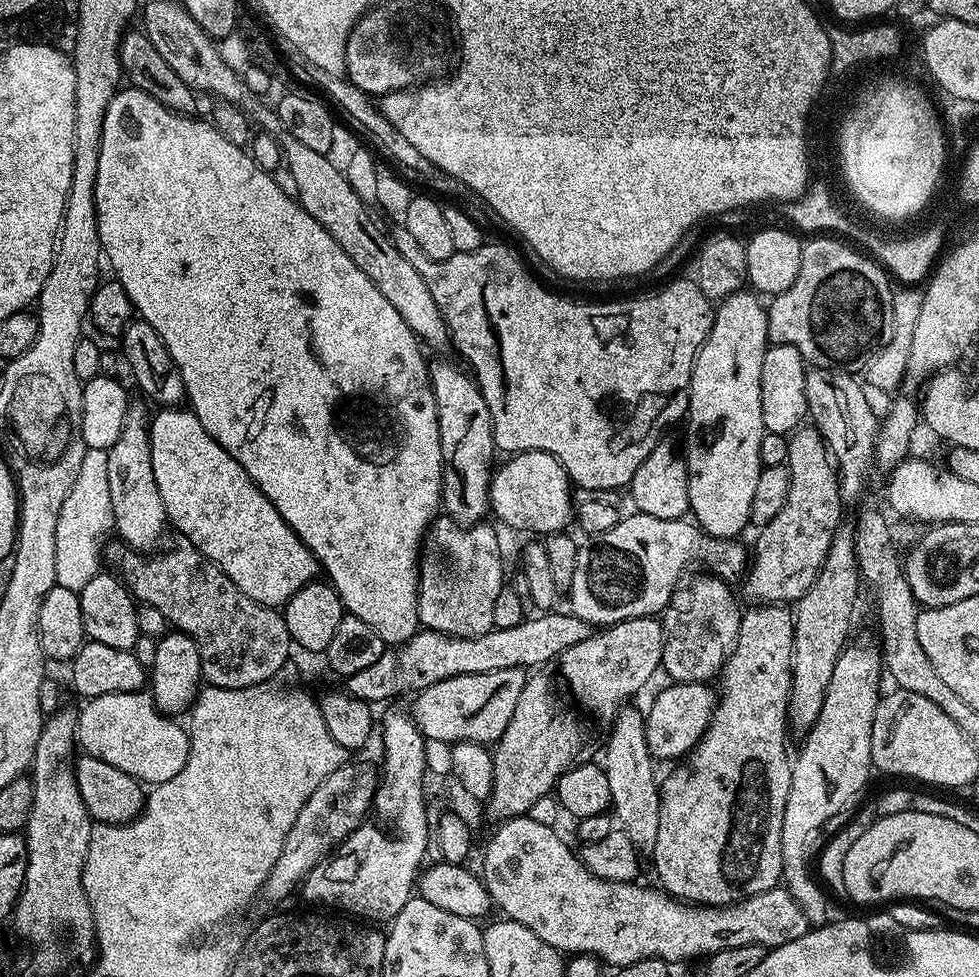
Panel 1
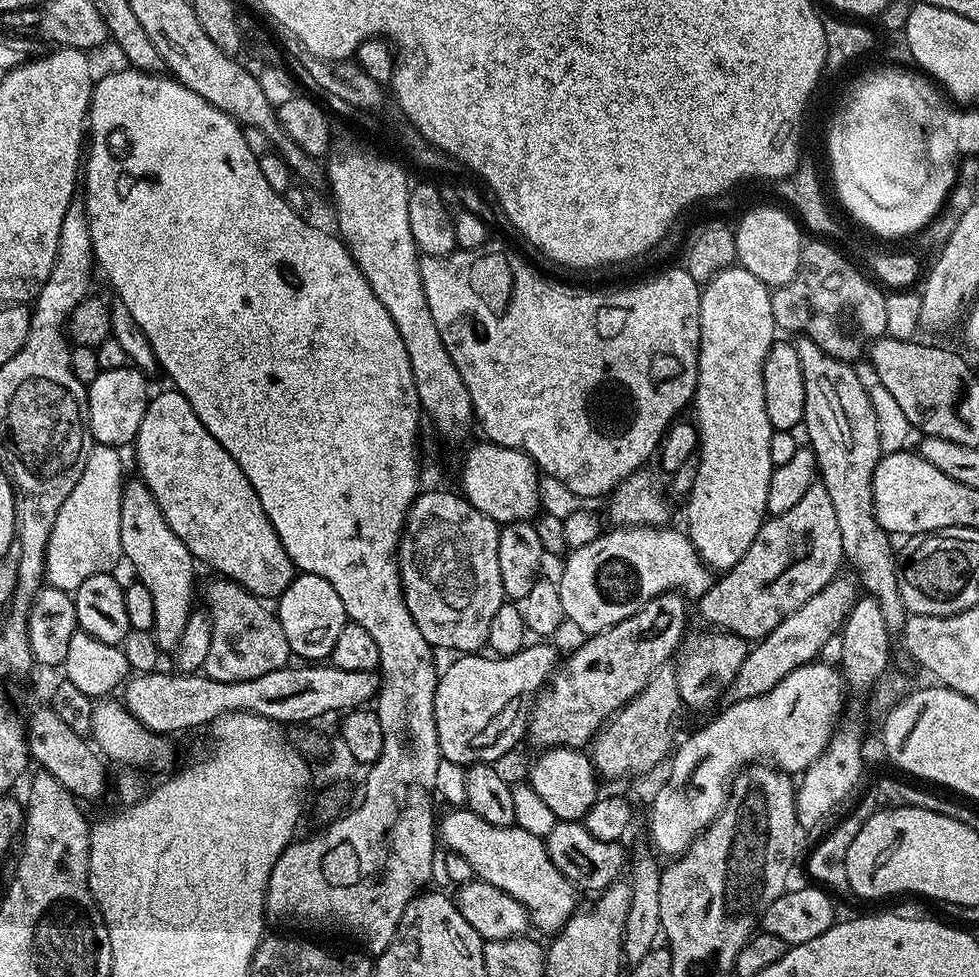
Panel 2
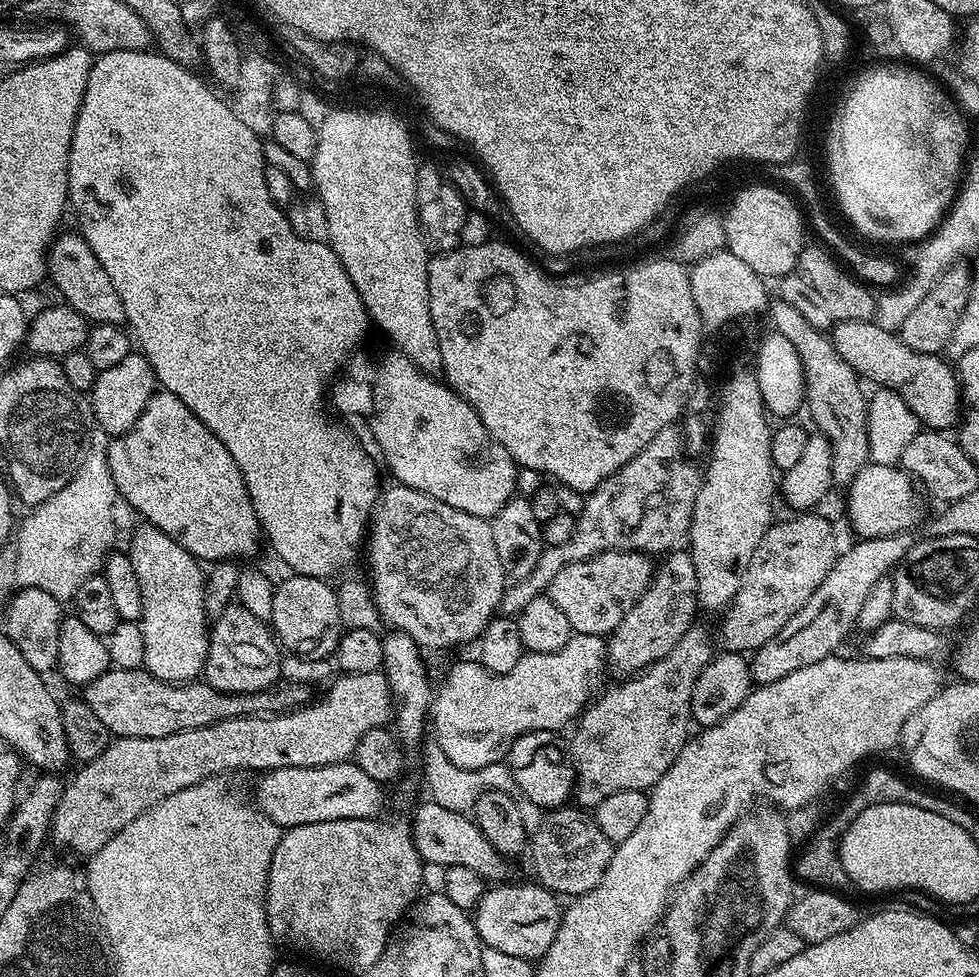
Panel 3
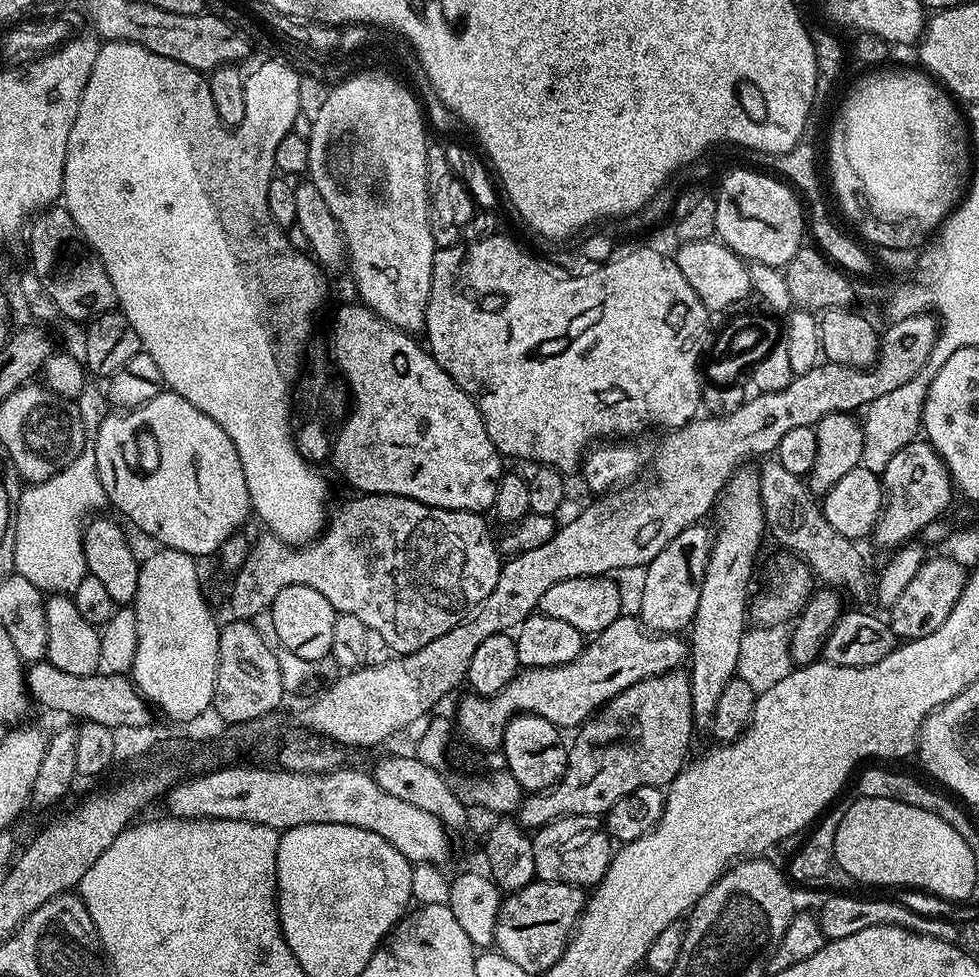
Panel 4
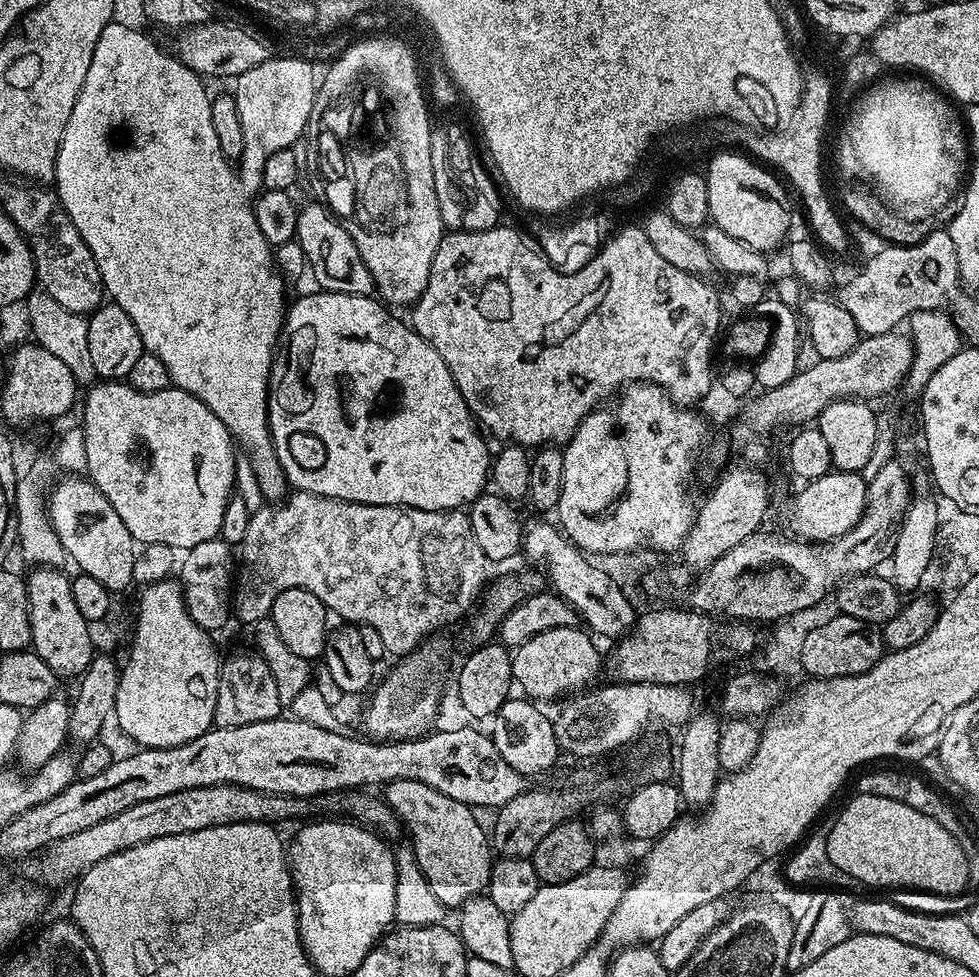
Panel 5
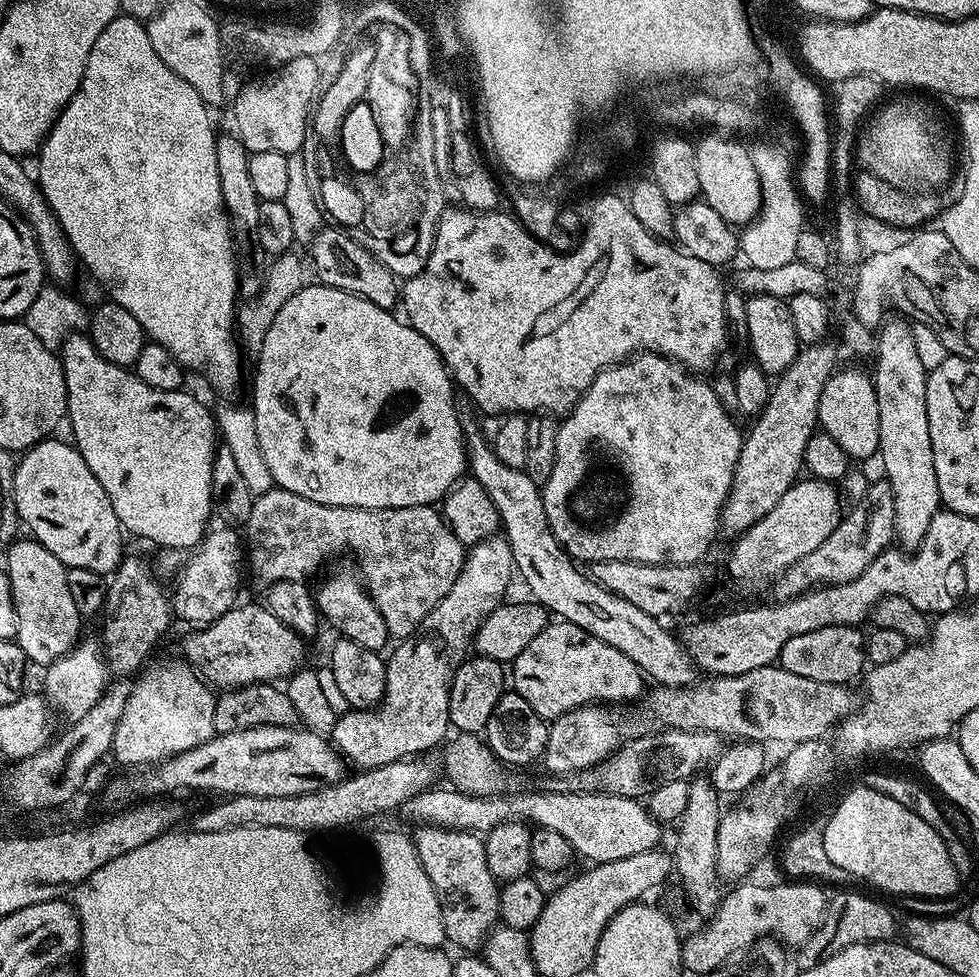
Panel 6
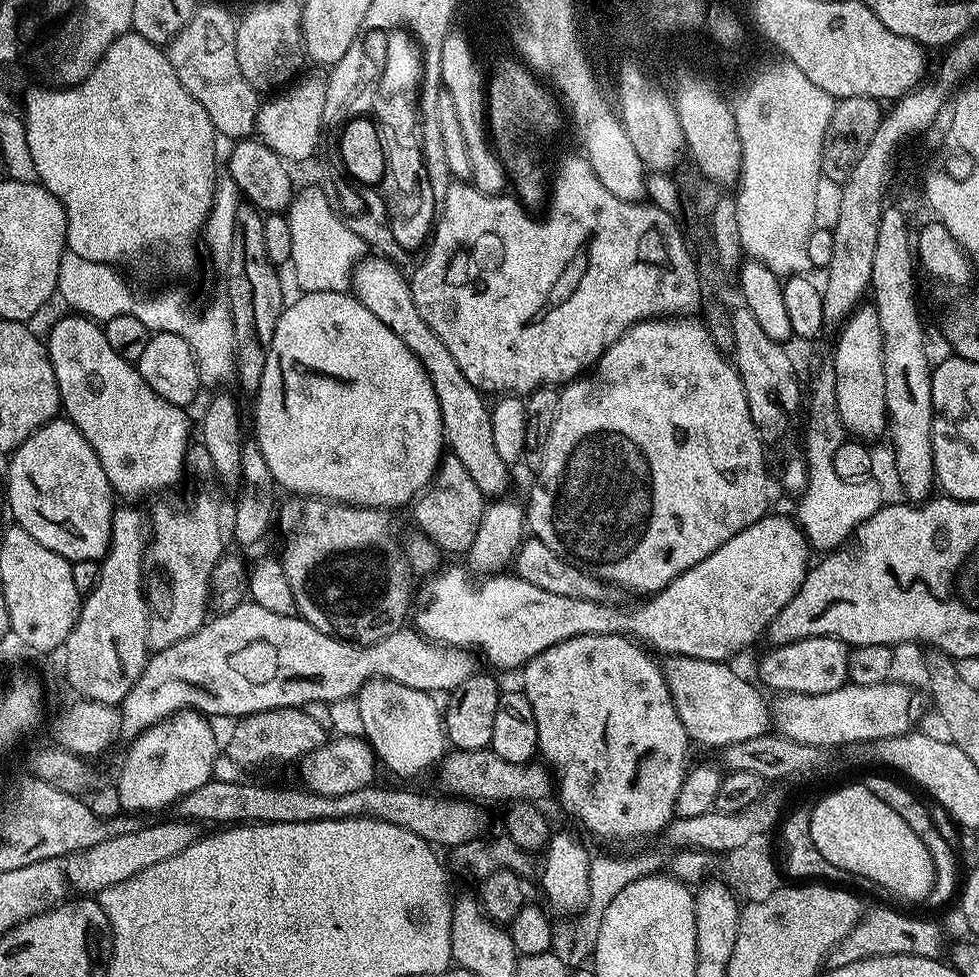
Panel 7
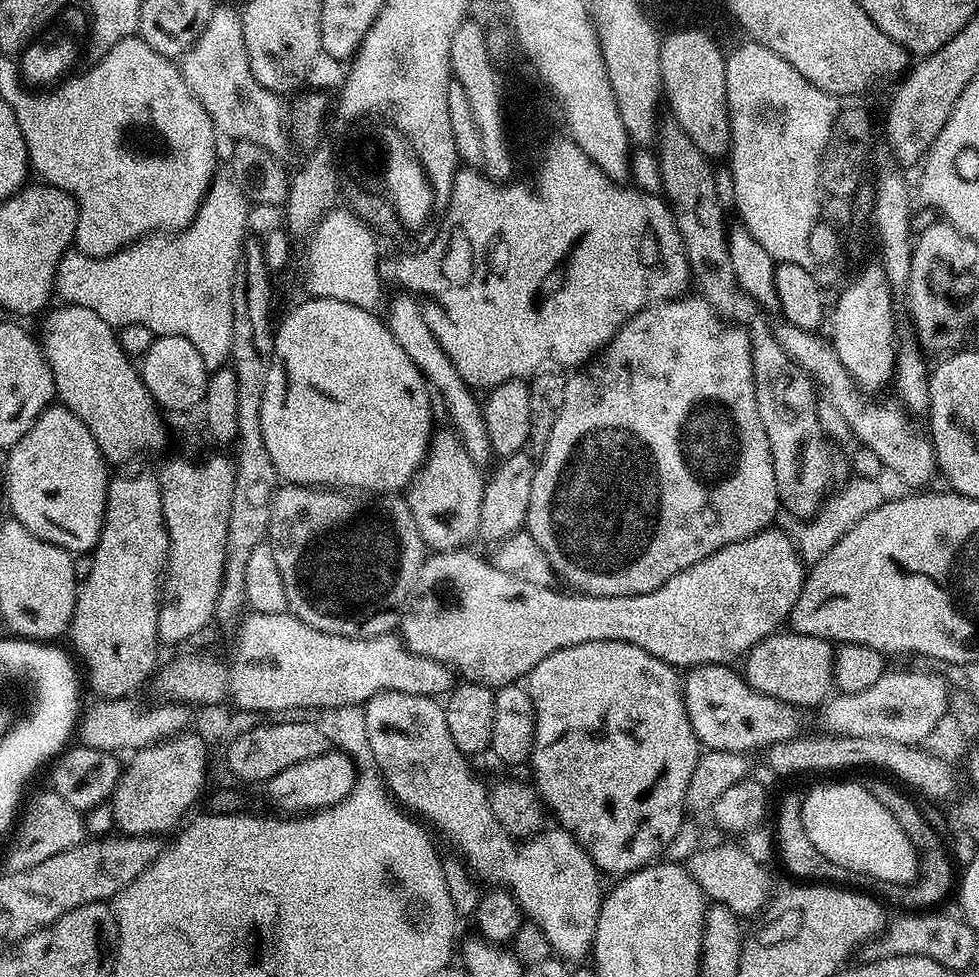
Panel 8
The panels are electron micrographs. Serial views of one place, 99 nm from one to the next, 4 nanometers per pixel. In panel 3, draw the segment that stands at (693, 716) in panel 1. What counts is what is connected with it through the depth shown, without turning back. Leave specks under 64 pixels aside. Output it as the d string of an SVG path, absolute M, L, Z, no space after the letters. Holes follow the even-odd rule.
M906 531L869 540L860 538L845 552L843 549L834 566L830 566L830 574L822 578L822 586L810 594L806 606L802 606L770 642L756 649L750 660L753 681L757 685L778 682L778 678L786 678L786 674L794 674L794 670L802 670L802 666L814 666L814 662L833 655L852 628L857 627L858 614L874 582L885 579L910 550L914 543L912 535L911 531Z

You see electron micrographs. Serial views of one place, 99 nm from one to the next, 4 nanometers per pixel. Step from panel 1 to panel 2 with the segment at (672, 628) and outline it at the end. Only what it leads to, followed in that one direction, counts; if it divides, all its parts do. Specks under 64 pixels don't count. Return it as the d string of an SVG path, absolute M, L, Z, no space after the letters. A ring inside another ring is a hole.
M723 630L689 631L681 640L674 656L674 667L678 678L678 694L681 705L688 708L708 708L716 704L727 693L728 687L738 678L742 662L750 651L749 641L733 632Z

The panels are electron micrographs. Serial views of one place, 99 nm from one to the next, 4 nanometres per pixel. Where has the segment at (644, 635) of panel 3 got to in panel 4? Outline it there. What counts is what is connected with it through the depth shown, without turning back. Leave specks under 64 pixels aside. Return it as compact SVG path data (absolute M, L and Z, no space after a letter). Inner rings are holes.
M703 523L691 524L678 538L674 538L645 567L646 584L642 591L642 604L638 619L645 629L652 634L680 634L691 625L694 614L698 610L698 594L700 584L704 580L704 571L708 565L708 555L712 549L713 533L704 529Z

